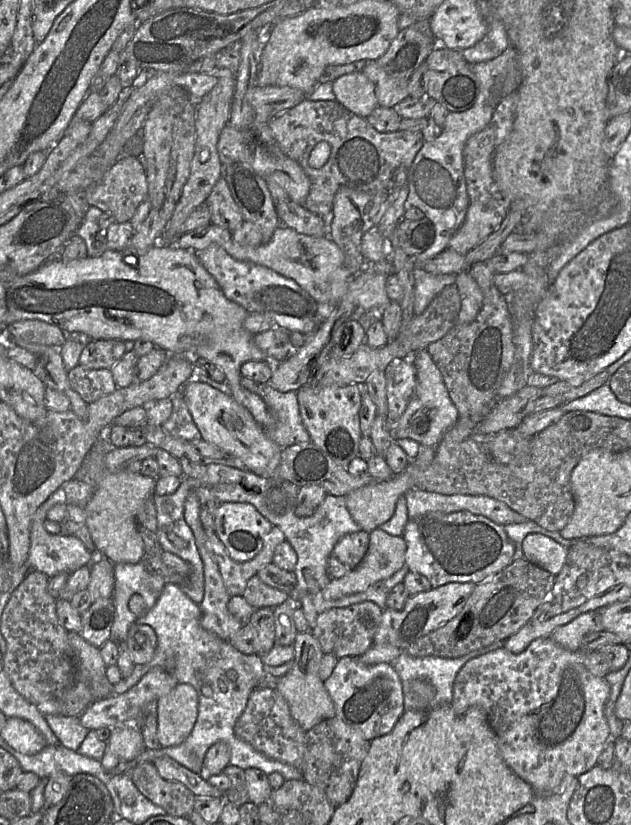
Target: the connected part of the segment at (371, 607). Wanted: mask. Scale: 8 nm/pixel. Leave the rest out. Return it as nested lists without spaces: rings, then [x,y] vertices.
[[[372,601],[332,608],[319,614],[315,626],[309,631],[319,641],[324,654],[333,654],[338,659],[345,656],[359,657],[373,644],[382,613],[383,609]]]

